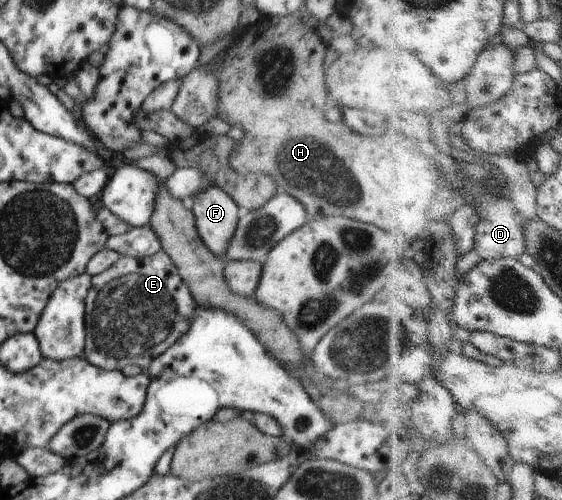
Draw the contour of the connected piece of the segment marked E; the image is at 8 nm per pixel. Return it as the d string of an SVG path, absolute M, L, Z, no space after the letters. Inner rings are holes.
M160 248L160 251L154 253L154 255L146 256L143 258L134 258L134 257L126 257L120 256L120 259L113 263L106 271L99 273L98 275L92 276L91 288L88 290L87 297L85 299L86 311L85 311L85 348L83 351L82 357L95 365L96 367L101 367L105 370L118 370L128 369L128 365L138 365L142 368L146 374L148 374L148 370L150 367L150 363L155 357L158 357L161 353L164 353L166 349L170 349L188 329L190 329L190 323L192 323L192 317L194 317L194 311L196 311L196 302L192 297L188 286L182 281L180 277L178 268L174 265L170 256Z

